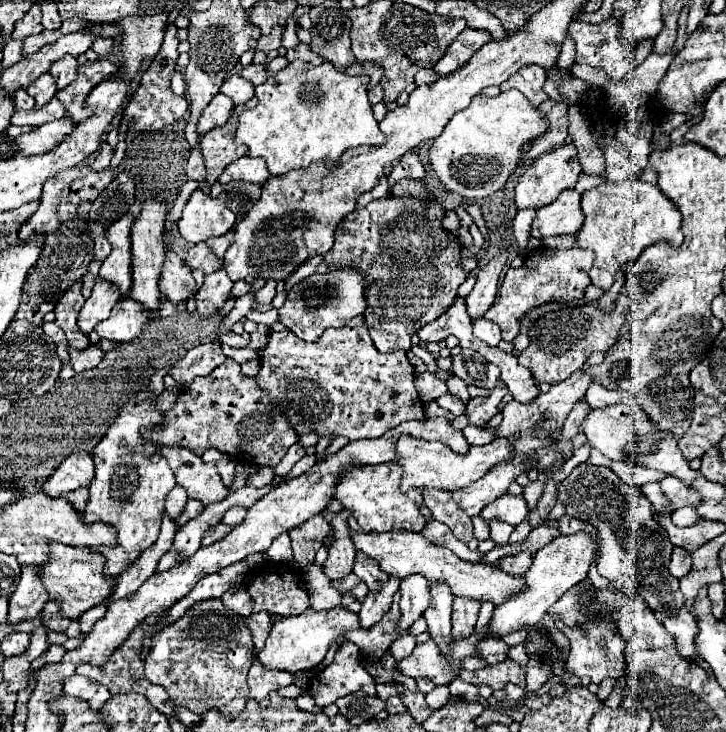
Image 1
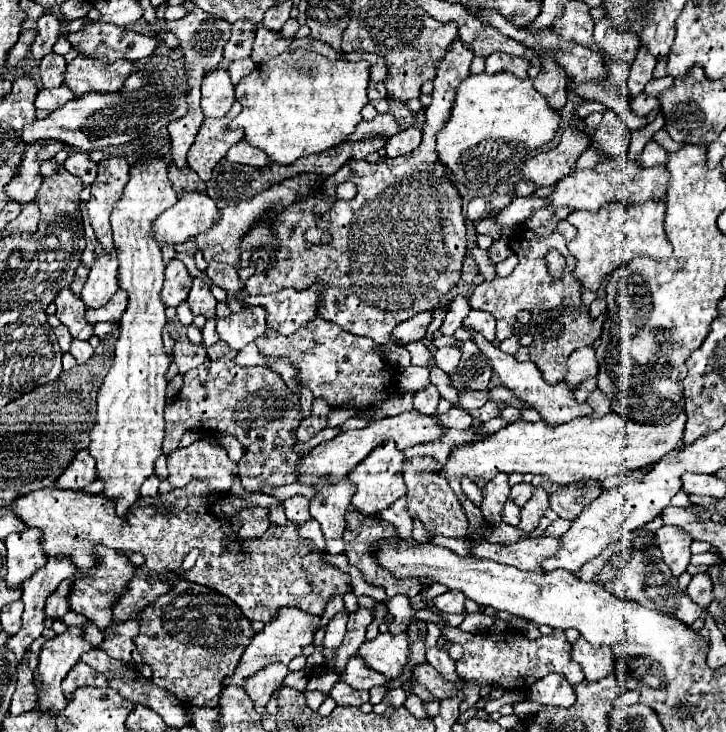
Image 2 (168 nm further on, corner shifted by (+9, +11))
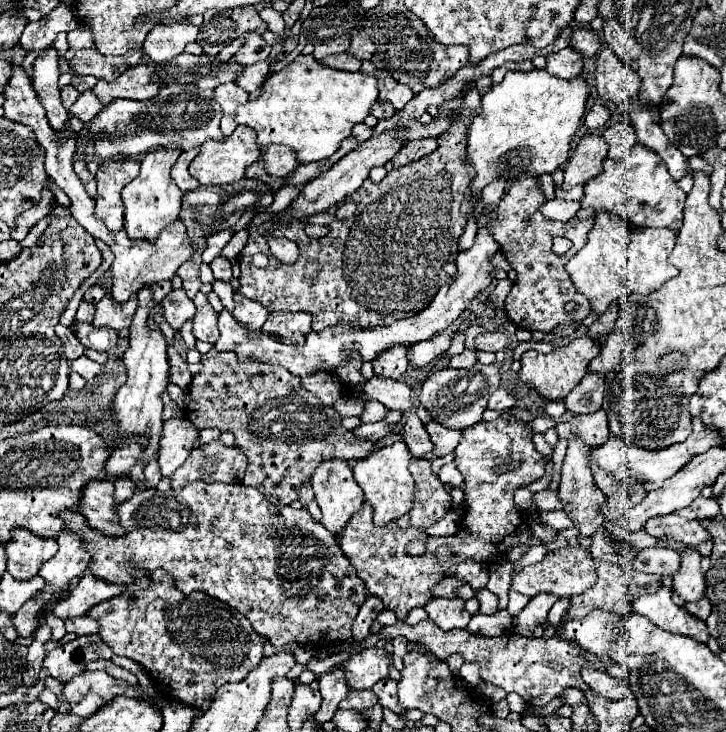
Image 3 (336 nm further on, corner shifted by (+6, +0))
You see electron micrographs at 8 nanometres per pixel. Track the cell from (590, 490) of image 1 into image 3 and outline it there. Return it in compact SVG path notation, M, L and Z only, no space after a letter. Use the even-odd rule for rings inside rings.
M659 587L655 593L641 595L633 601L635 613L641 613L649 617L657 627L663 627L665 631L673 631L679 635L693 637L701 643L709 639L709 631L705 621L695 619L685 607L679 607L671 599L669 587Z

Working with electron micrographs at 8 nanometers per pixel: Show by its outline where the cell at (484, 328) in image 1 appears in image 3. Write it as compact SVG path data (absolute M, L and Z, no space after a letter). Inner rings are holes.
M485 331L485 333L479 333L479 335L475 337L475 347L481 349L481 351L491 351L491 353L495 353L495 351L507 347L507 345L509 345L509 339L507 339L507 335L501 333L501 331Z

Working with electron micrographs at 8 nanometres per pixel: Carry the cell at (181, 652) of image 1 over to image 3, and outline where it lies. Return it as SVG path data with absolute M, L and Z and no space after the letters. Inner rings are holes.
M155 569L149 575L149 587L139 591L125 591L117 597L105 599L93 605L87 611L87 617L95 619L99 627L99 635L111 647L115 655L129 657L137 661L153 679L159 695L163 699L175 699L193 709L201 709L205 699L213 699L215 691L225 683L237 683L251 669L255 669L263 657L265 639L253 631L253 627L239 615L235 609L219 603L203 593L183 595L165 579L165 571Z

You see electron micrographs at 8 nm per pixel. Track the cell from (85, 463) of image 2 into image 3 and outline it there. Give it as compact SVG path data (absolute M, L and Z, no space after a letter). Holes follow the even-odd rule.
M91 479L85 483L79 495L77 509L89 521L91 527L105 535L121 535L123 529L119 527L119 517L113 511L113 483L105 479Z

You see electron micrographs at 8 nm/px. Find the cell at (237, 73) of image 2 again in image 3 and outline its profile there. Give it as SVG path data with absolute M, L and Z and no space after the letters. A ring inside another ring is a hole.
M259 61L259 63L247 67L247 69L235 79L235 83L237 83L239 87L243 87L247 93L253 93L253 91L265 81L267 73L269 73L267 61Z

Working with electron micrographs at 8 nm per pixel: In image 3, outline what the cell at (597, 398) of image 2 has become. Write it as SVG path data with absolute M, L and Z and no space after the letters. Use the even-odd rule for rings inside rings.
M599 409L595 413L587 413L587 415L573 415L569 421L561 421L555 427L559 439L573 439L579 437L583 439L587 445L599 445L605 443L611 435L609 431L609 423L605 417L605 411Z

